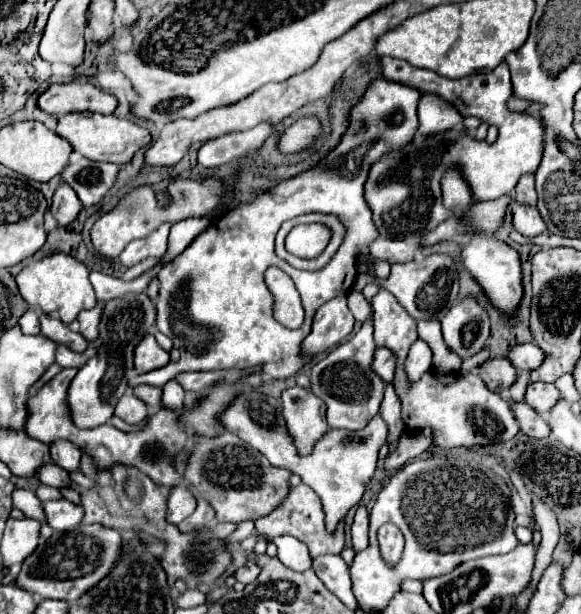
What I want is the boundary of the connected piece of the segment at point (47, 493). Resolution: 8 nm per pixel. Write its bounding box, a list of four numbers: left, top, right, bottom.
[36,484,64,500]

